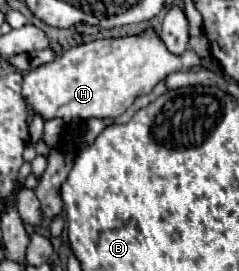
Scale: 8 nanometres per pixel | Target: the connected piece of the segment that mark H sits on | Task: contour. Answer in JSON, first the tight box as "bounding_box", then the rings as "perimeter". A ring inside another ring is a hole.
{"bounding_box":[23,28,201,122],"perimeter":[[[147,28],[137,36],[97,38],[65,50],[63,56],[23,76],[23,96],[27,98],[27,106],[45,120],[55,116],[65,122],[87,120],[93,116],[117,118],[133,104],[137,96],[149,94],[167,74],[189,70],[199,64],[201,58],[193,50],[185,50],[185,54],[179,56],[169,54],[155,30]]]}

